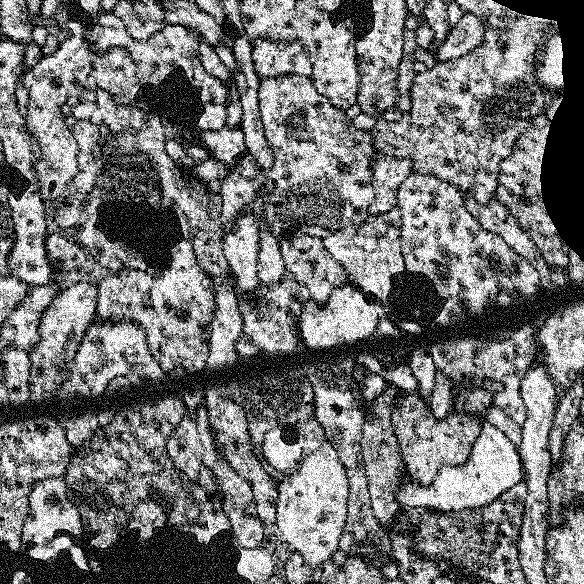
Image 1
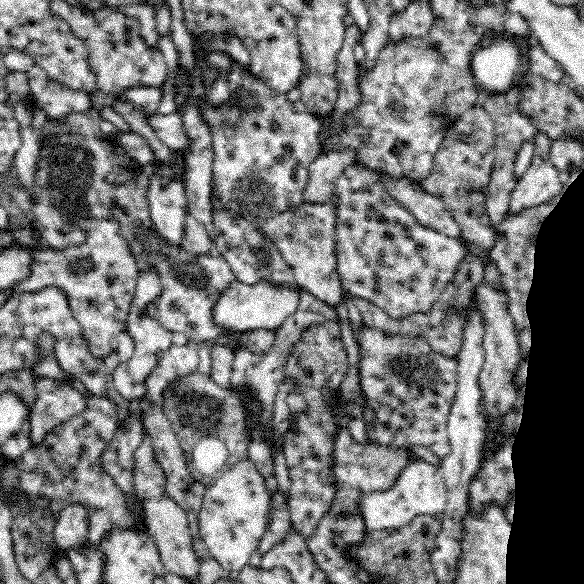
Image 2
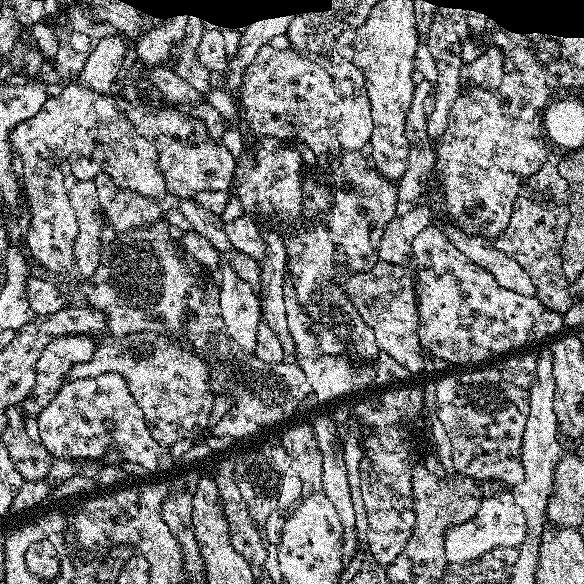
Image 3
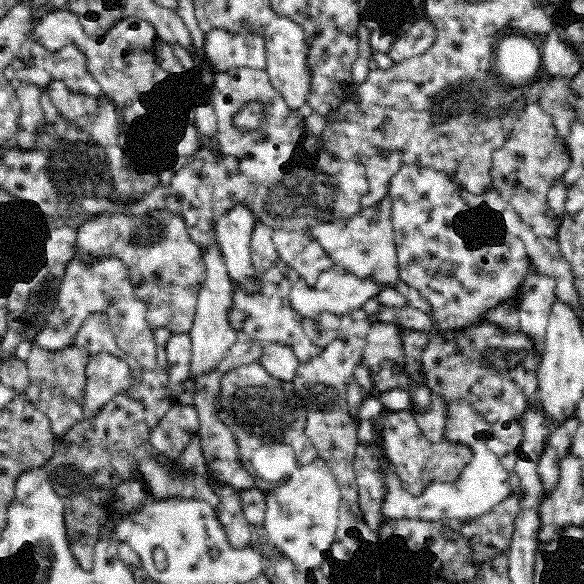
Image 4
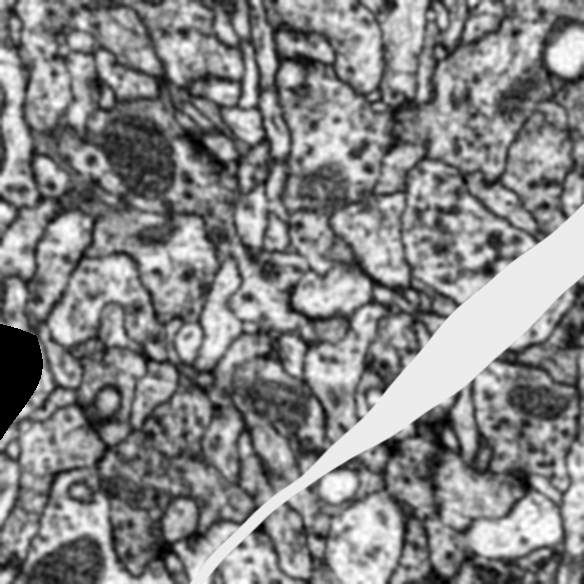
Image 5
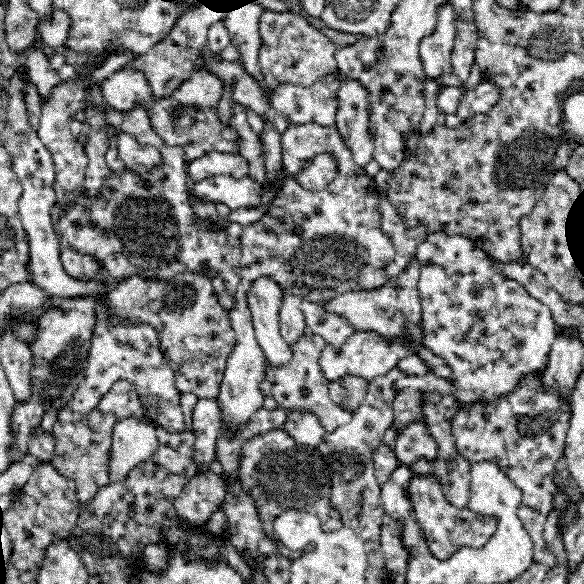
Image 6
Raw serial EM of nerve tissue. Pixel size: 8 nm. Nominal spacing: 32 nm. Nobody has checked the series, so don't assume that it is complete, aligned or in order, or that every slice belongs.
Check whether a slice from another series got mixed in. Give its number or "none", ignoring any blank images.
none

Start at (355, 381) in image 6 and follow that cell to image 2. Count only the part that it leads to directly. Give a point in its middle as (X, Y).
(258, 342)

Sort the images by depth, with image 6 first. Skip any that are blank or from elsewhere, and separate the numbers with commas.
6, 4, 1, 5, 2, 3

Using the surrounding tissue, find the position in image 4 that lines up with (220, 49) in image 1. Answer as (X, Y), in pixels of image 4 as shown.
(174, 42)

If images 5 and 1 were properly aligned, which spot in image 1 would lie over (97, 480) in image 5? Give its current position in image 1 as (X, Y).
(69, 488)

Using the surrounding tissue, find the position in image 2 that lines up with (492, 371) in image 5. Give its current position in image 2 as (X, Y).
(376, 340)

